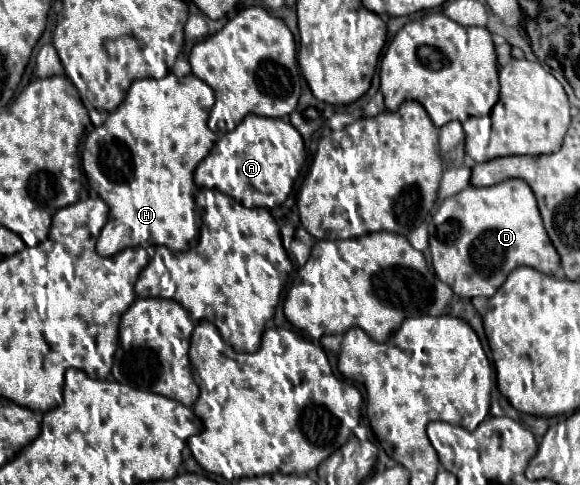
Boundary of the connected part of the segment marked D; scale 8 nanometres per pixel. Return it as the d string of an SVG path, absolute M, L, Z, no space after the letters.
M512 178L488 188L468 186L460 194L446 198L432 220L436 224L436 234L430 237L431 264L436 276L446 282L460 298L490 298L504 284L506 276L518 266L530 266L544 274L556 274L556 268L560 266L560 256L544 230L534 194L524 180Z

